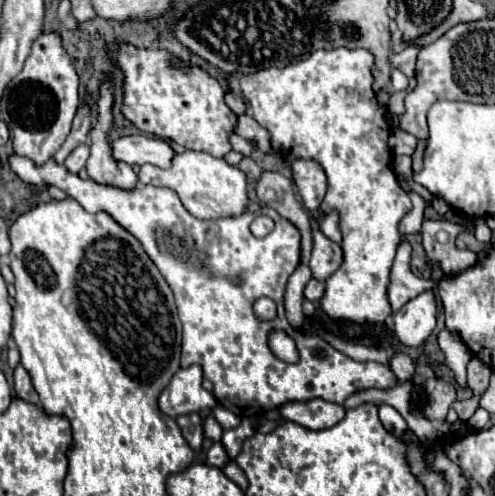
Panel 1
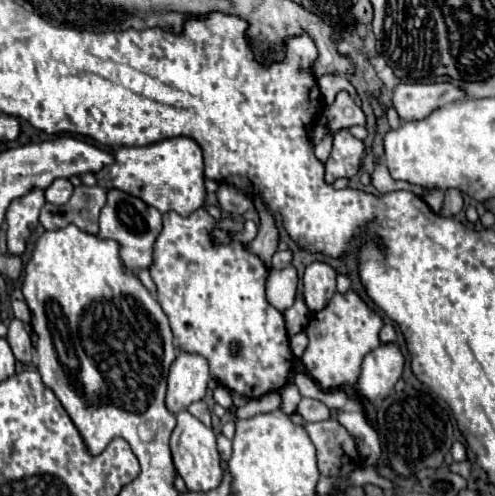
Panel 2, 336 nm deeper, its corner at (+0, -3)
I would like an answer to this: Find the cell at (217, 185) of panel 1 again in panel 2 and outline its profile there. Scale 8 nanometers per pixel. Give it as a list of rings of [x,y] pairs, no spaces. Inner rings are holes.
[[[191,137],[163,139],[147,147],[121,147],[113,151],[113,157],[113,165],[95,175],[97,183],[101,183],[103,189],[117,187],[143,199],[147,205],[159,209],[161,213],[177,211],[183,217],[189,217],[193,211],[203,207],[207,199],[203,185],[203,153],[197,141]]]

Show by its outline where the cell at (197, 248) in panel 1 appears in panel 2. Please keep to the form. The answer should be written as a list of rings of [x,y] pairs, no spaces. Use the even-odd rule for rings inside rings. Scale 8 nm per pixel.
[[[205,207],[197,209],[189,217],[181,217],[175,211],[163,215],[163,229],[153,245],[153,267],[151,277],[155,281],[157,293],[155,299],[169,317],[173,329],[173,343],[181,351],[203,355],[209,361],[211,377],[219,381],[233,393],[239,393],[247,399],[261,399],[271,391],[287,385],[293,369],[293,353],[289,347],[289,335],[285,331],[283,313],[277,311],[265,299],[265,283],[269,269],[257,255],[245,251],[245,245],[237,239],[229,243],[219,243],[211,233],[223,229],[227,233],[243,231],[243,221],[223,217],[213,219]],[[231,345],[237,345],[237,351],[231,351]]]

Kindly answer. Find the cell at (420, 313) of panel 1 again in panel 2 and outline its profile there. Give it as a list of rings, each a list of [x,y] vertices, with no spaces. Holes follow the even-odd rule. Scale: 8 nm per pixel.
[[[385,343],[365,355],[361,377],[359,377],[359,391],[369,401],[377,397],[385,397],[403,375],[405,369],[405,355],[397,343]]]

